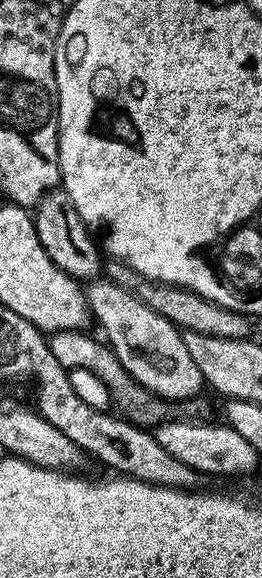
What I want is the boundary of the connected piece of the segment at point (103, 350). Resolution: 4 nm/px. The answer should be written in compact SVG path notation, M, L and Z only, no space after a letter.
M63 330L50 333L47 341L52 354L55 356L55 360L59 360L59 364L63 364L65 370L87 369L103 380L109 389L116 409L120 411L124 417L128 418L130 422L134 422L134 424L142 428L151 428L157 423L160 424L166 421L167 414L165 414L164 410L153 404L155 403L153 392L141 387L133 380L123 368L123 364L119 364L119 360L115 356L112 348L102 341L100 337L97 338L92 338L89 332Z

